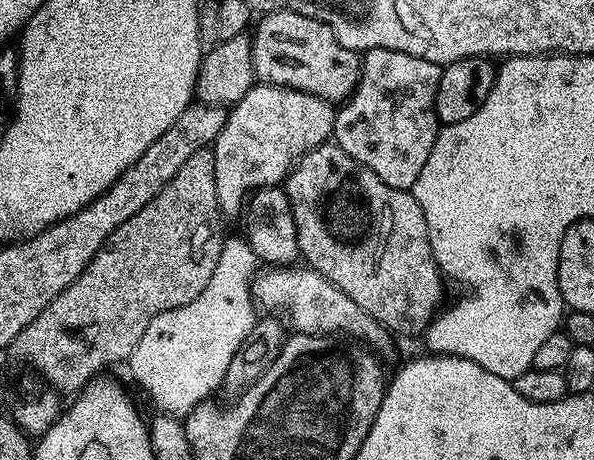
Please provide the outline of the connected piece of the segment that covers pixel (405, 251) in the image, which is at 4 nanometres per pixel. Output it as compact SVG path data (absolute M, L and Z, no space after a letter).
M335 144L306 151L284 179L282 188L290 200L294 228L298 232L299 257L311 269L326 276L330 284L346 292L362 312L378 320L393 335L423 335L445 301L446 282L434 260L426 220L416 197L407 190L382 184L370 168L346 156Z

